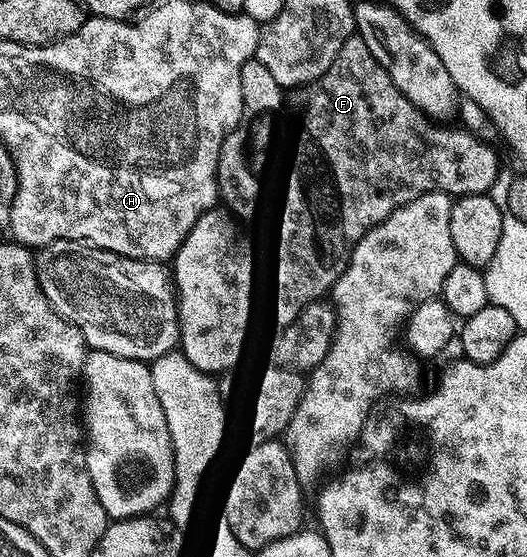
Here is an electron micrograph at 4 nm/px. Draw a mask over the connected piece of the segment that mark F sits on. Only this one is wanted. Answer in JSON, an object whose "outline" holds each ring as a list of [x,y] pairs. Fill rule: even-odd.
{"outline":[[[357,33],[351,35],[350,39],[344,43],[340,49],[340,53],[336,57],[334,64],[332,64],[329,69],[327,69],[327,71],[325,71],[325,73],[315,81],[315,83],[307,83],[304,87],[281,87],[276,79],[272,77],[272,73],[268,73],[268,69],[264,69],[264,65],[260,65],[258,58],[255,57],[249,59],[244,65],[244,69],[240,69],[240,93],[242,94],[242,116],[234,128],[232,128],[232,130],[226,134],[226,139],[222,142],[222,148],[218,154],[218,170],[216,172],[218,176],[218,194],[221,202],[223,204],[226,202],[227,205],[225,204],[225,206],[229,208],[229,210],[233,212],[233,214],[237,216],[237,218],[241,220],[243,224],[245,224],[244,222],[251,223],[256,230],[263,231],[263,233],[270,238],[270,267],[272,270],[274,270],[274,319],[279,323],[277,325],[279,328],[293,328],[295,326],[293,323],[301,317],[302,310],[304,310],[309,303],[314,303],[317,301],[317,299],[324,298],[325,295],[327,298],[327,296],[331,294],[334,283],[338,280],[338,278],[341,277],[342,274],[346,272],[346,267],[350,263],[350,258],[354,252],[354,246],[356,246],[357,243],[359,243],[373,227],[379,227],[379,225],[382,224],[384,220],[392,214],[392,212],[408,205],[412,201],[416,201],[420,197],[432,194],[433,191],[444,191],[451,197],[461,197],[464,195],[485,195],[491,190],[490,186],[492,186],[493,183],[498,179],[498,155],[493,151],[492,148],[490,148],[491,144],[485,139],[478,139],[473,132],[466,130],[466,128],[461,125],[455,125],[455,127],[446,127],[450,125],[443,125],[441,122],[435,121],[430,116],[426,115],[425,112],[420,110],[419,107],[412,105],[412,101],[408,101],[408,97],[404,97],[404,93],[400,93],[400,89],[396,89],[396,85],[392,81],[392,77],[384,69],[384,65],[380,65],[380,61],[376,61],[376,57],[372,57],[372,52],[368,49],[368,45],[364,45],[362,36]]]}

